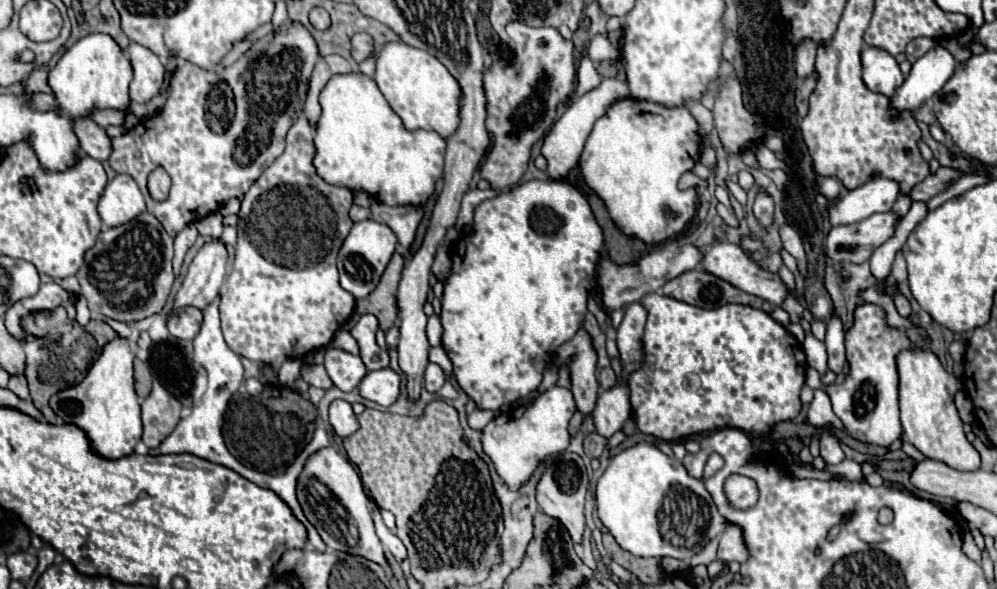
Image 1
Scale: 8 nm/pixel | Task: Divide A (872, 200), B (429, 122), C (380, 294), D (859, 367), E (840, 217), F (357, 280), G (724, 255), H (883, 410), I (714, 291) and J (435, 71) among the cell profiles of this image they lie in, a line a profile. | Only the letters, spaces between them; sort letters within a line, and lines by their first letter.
A E
B J
C
D H
F
G
I

